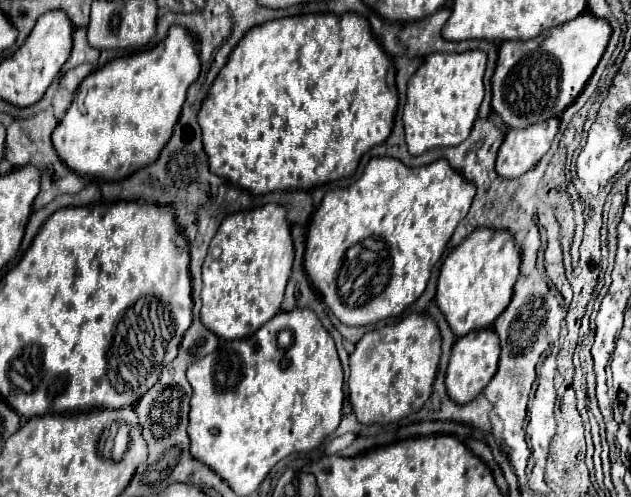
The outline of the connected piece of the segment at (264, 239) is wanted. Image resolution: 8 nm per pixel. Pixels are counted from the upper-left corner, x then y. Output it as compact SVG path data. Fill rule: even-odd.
M266 204L262 208L252 208L244 212L234 212L220 224L212 244L208 248L208 256L202 268L202 324L216 332L216 336L224 340L246 338L260 330L272 316L280 312L280 304L284 300L286 284L292 274L294 264L294 240L290 234L288 210L280 204Z

